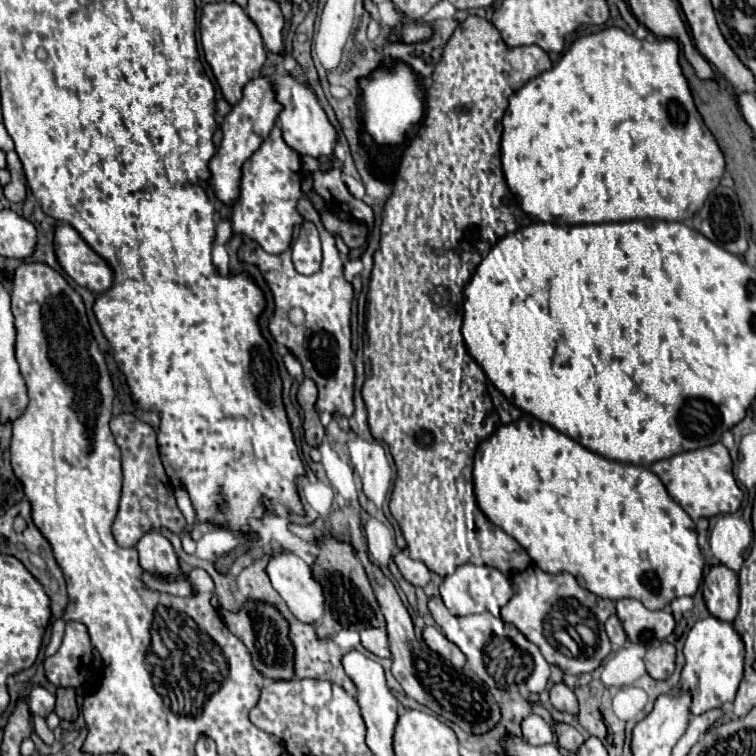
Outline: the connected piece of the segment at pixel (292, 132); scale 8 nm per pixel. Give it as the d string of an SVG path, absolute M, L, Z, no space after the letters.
M277 73L271 77L275 99L281 103L281 113L279 113L279 123L283 131L283 141L297 153L301 155L311 155L311 157L331 157L333 155L333 143L337 141L337 131L329 123L325 111L321 109L315 93L311 87L301 83L299 79L291 77L289 73Z

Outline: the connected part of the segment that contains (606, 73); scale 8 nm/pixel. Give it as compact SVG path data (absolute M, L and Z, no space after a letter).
M609 27L599 33L591 33L579 37L567 53L563 53L561 61L553 65L549 71L529 79L517 93L511 95L509 107L505 111L503 137L501 137L501 163L505 183L515 195L519 207L535 221L535 223L555 223L555 225L585 225L585 223L607 223L607 221L633 221L633 219L663 219L663 221L687 221L691 219L705 203L709 193L719 185L725 159L721 149L717 147L713 135L705 127L687 79L683 77L679 65L679 45L673 39L657 39L653 43L641 41L635 35L625 33L619 27Z

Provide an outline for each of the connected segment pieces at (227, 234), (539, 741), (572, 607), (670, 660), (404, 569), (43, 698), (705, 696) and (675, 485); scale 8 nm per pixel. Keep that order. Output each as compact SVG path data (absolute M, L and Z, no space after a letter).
M219 219L217 229L215 229L215 243L225 245L231 239L231 223L229 219Z
M527 715L521 721L521 731L523 731L523 739L529 745L545 745L545 743L551 743L553 739L549 723L545 723L539 715Z
M529 565L525 571L509 575L513 597L501 607L501 619L513 623L531 643L539 647L543 657L567 675L583 675L595 671L611 653L611 641L605 635L605 619L613 615L615 603L595 597L581 589L573 575L549 575Z
M659 643L649 647L645 653L645 665L653 679L667 679L675 671L675 645Z
M399 551L395 557L393 557L399 573L415 587L425 587L431 579L431 571L425 567L423 561L415 561L411 559L405 551Z
M33 685L31 695L29 695L29 707L31 707L31 713L33 715L47 717L53 711L55 702L55 695L49 693L43 685Z
M705 615L691 627L683 647L683 655L685 655L685 667L681 673L681 689L693 693L693 703L691 703L693 715L705 713L713 707L723 707L725 703L735 699L739 681L743 679L745 647L733 623L721 621L713 615Z
M723 443L673 455L653 463L649 469L663 481L671 499L679 503L693 521L701 517L709 519L719 513L735 513L743 501L743 491L739 489L733 475L733 461Z

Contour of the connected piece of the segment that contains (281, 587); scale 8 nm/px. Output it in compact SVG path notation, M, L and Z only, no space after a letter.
M273 551L269 555L269 563L265 567L265 573L273 585L273 589L287 601L289 609L295 613L295 617L303 623L315 623L321 619L323 613L323 591L321 585L313 579L311 567L297 557L295 553L289 551Z

